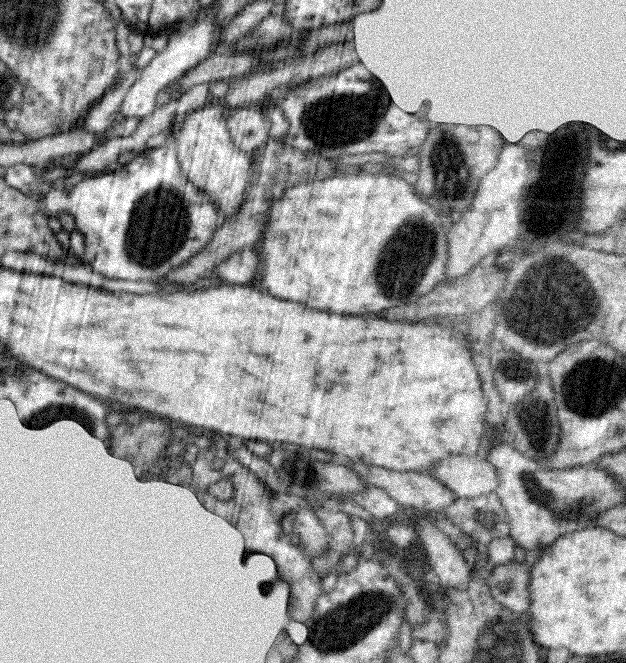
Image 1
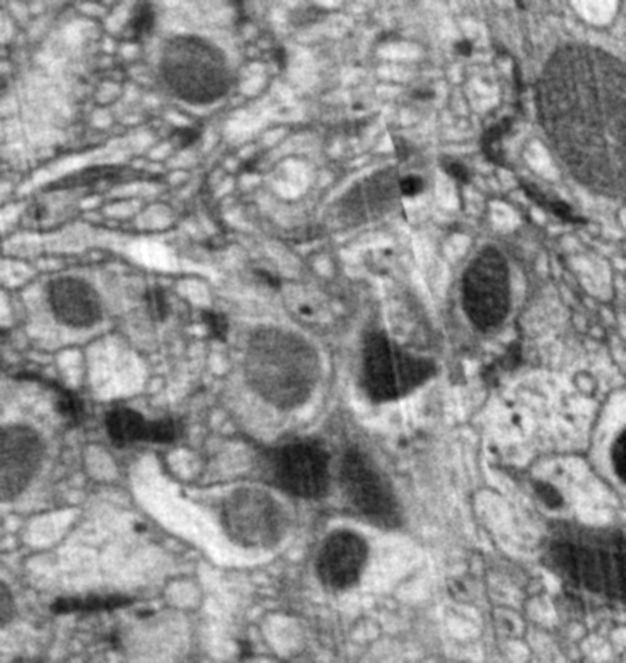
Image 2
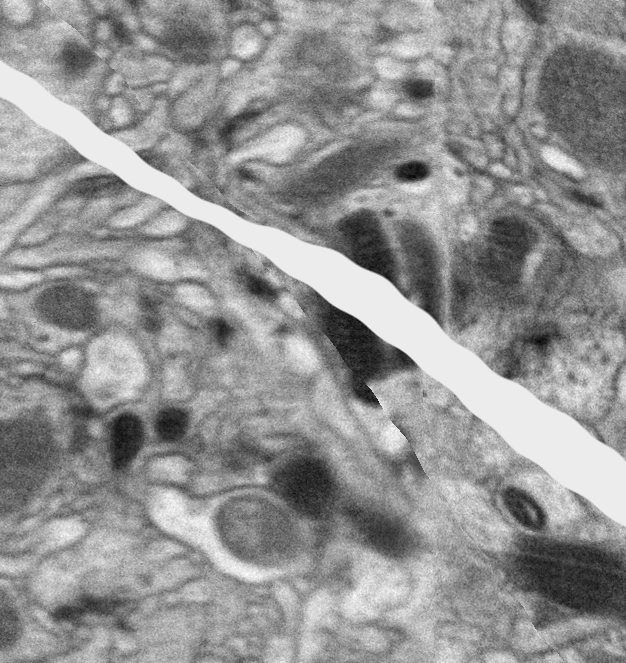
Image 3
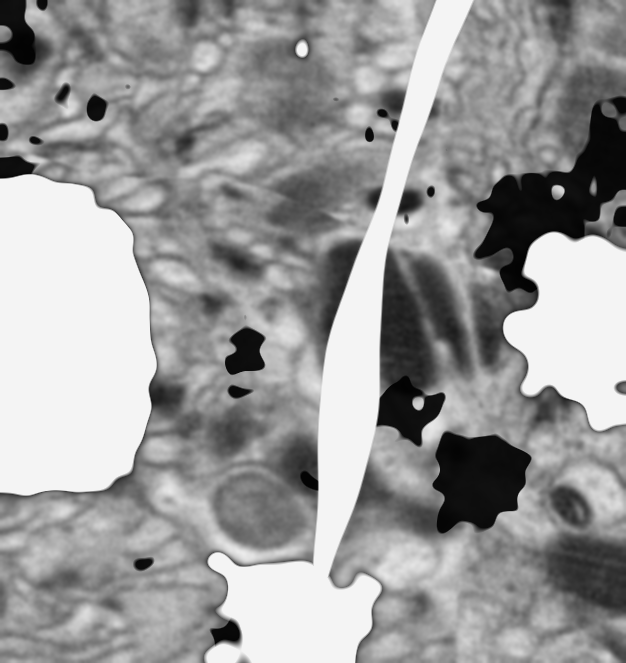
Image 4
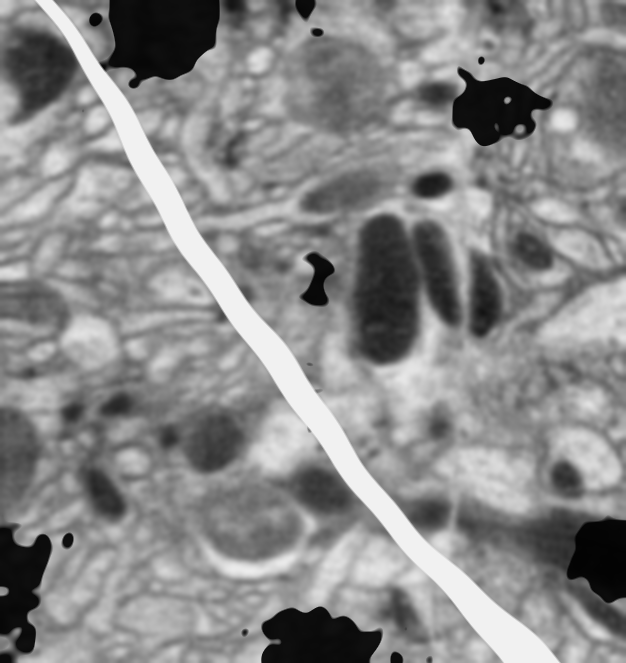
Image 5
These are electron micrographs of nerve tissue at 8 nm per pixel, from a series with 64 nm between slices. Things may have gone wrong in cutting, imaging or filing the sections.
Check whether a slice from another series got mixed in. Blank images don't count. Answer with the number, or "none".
1

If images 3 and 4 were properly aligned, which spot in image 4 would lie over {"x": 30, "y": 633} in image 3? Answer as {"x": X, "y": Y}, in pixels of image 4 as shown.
{"x": 13, "y": 606}

